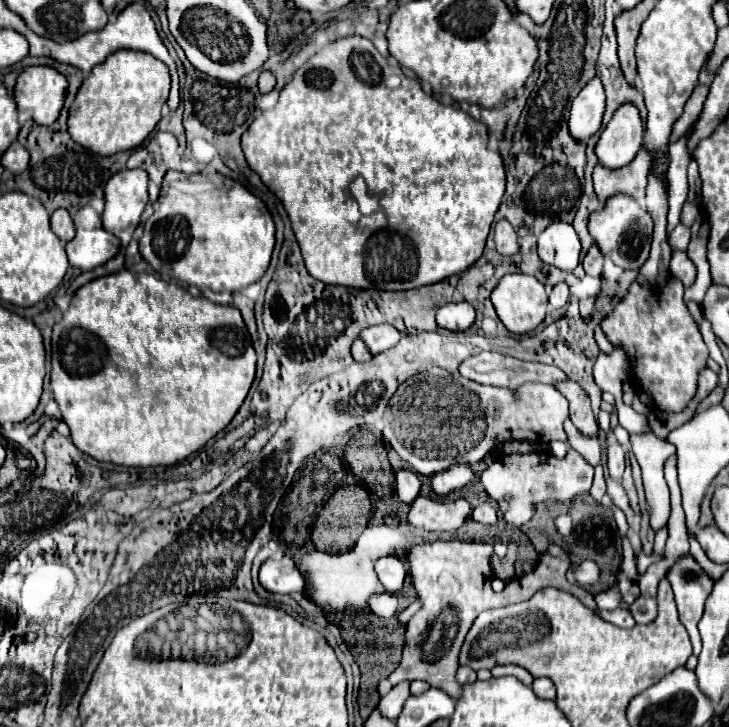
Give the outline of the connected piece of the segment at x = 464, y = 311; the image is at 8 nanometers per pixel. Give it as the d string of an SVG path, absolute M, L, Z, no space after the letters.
M468 302L446 304L436 312L436 324L444 330L466 330L474 322L474 308Z

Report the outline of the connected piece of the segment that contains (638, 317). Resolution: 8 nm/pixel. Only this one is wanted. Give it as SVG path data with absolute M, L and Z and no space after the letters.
M670 280L670 284L666 284L666 292L658 292L658 296L646 296L646 292L642 292L634 282L630 294L606 316L602 330L614 346L624 346L632 364L634 384L642 384L642 388L654 396L658 410L684 410L696 392L698 370L706 366L708 346L686 308L682 282Z

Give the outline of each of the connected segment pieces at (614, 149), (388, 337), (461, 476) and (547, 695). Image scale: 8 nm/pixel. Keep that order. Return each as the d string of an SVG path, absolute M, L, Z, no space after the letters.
M632 104L618 108L596 144L596 156L602 166L610 170L628 166L642 146L642 132L644 126L638 110Z
M378 324L378 326L364 328L360 332L360 340L368 346L370 354L378 354L382 350L392 348L400 340L400 332L390 324Z
M468 466L448 468L446 472L434 474L430 478L430 486L432 486L432 492L436 496L448 496L448 494L464 488L472 478L474 478L474 472Z
M536 678L532 682L532 690L542 700L556 700L556 688L550 678Z

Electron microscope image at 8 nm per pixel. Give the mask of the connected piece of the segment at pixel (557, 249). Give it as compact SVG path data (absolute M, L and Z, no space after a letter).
M564 222L550 224L538 236L538 256L542 262L550 266L572 272L578 266L580 256L580 240L572 224Z

